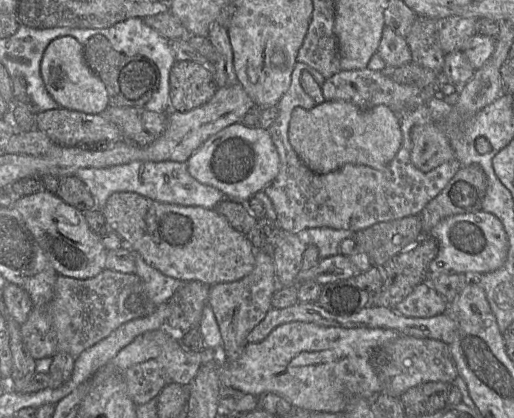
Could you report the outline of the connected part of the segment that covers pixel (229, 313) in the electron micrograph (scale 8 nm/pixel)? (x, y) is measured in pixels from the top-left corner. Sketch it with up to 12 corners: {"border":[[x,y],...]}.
{"border":[[273,256],[251,273],[210,285],[209,304],[233,363],[278,289]]}

